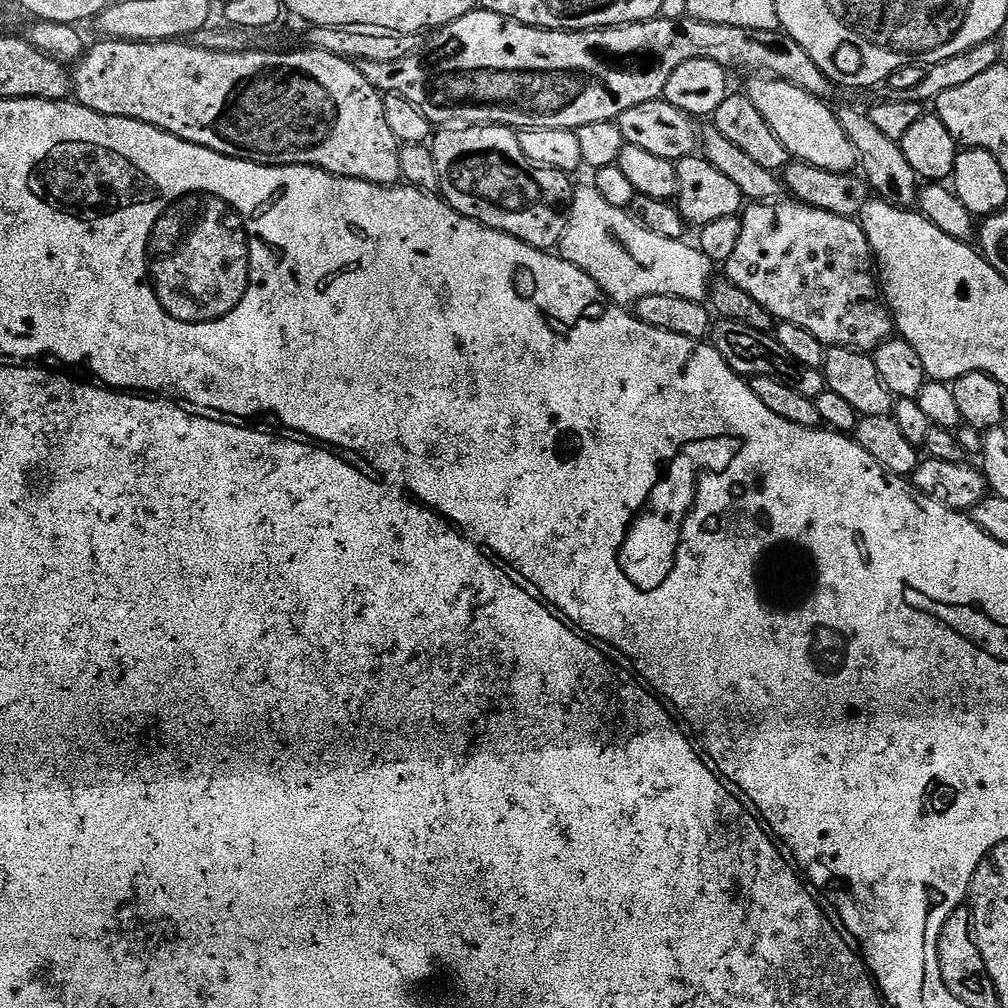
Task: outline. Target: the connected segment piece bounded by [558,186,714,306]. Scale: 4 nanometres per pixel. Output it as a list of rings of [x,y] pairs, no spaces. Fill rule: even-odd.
[[[588,186],[577,187],[572,193],[572,209],[568,211],[568,225],[560,239],[558,252],[566,262],[590,274],[590,278],[594,278],[594,282],[606,293],[609,300],[621,306],[635,305],[636,301],[650,294],[670,294],[687,300],[703,301],[714,279],[714,264],[704,257],[704,253],[695,243],[688,243],[654,234],[649,228],[643,227],[631,211],[610,206],[610,202],[606,202],[606,198],[598,194],[595,186]]]

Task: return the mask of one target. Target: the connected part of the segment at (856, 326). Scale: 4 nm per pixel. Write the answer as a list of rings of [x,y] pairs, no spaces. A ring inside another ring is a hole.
[[[795,198],[779,202],[752,202],[740,216],[742,234],[734,254],[726,262],[726,278],[742,286],[777,321],[810,330],[825,346],[858,348],[871,353],[894,332],[892,313],[882,299],[882,288],[874,271],[872,248],[855,219],[811,208]]]

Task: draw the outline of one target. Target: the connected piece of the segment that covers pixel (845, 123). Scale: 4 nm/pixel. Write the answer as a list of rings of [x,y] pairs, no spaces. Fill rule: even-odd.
[[[856,108],[839,109],[838,117],[842,130],[846,132],[846,138],[856,151],[859,171],[869,189],[879,199],[895,204],[898,208],[911,209],[918,195],[918,177],[910,162],[906,162],[906,154],[902,154],[899,143],[886,138],[882,130],[874,127],[874,122],[870,122],[867,111],[859,112]]]

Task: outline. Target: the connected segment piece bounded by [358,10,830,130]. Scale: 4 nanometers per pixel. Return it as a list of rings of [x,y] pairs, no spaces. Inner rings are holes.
[[[473,10],[467,12],[462,18],[450,22],[445,28],[433,31],[427,37],[426,43],[417,48],[409,56],[398,58],[394,62],[374,62],[373,60],[359,61],[358,67],[362,78],[374,86],[374,90],[389,96],[390,94],[402,94],[402,98],[407,98],[409,102],[414,102],[422,114],[431,120],[436,126],[467,126],[469,124],[506,124],[509,128],[523,130],[526,128],[570,128],[577,129],[582,126],[590,126],[594,122],[615,121],[617,116],[622,115],[626,110],[630,110],[639,104],[645,104],[651,100],[659,100],[663,97],[666,90],[666,82],[670,82],[670,74],[682,62],[690,62],[694,58],[706,58],[710,62],[718,62],[723,68],[736,72],[749,72],[752,78],[763,78],[766,80],[790,80],[794,86],[813,94],[824,94],[827,88],[830,88],[830,81],[825,76],[822,69],[794,42],[794,38],[787,36],[782,30],[775,32],[755,32],[749,28],[735,28],[725,24],[711,24],[701,20],[683,18],[684,20],[664,20],[657,18],[655,20],[639,20],[637,24],[621,24],[618,28],[598,28],[591,32],[549,32],[547,28],[531,28],[525,24],[520,24],[516,20],[508,20],[504,16],[499,16],[493,12],[483,10]]]

